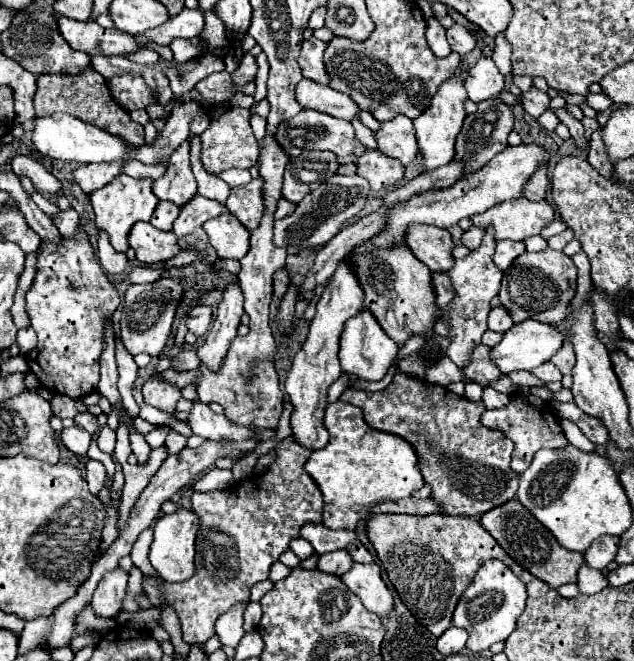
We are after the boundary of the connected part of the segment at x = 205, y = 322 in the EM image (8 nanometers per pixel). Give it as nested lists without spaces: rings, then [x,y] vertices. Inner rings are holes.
[[[201,304],[201,306],[191,310],[191,314],[187,318],[187,328],[191,332],[195,332],[197,336],[203,336],[209,330],[211,322],[213,322],[213,308]]]

